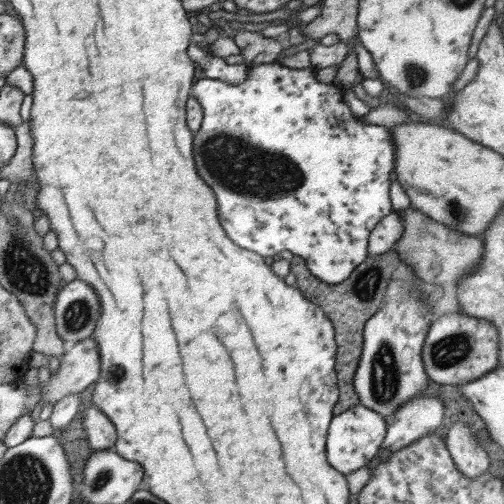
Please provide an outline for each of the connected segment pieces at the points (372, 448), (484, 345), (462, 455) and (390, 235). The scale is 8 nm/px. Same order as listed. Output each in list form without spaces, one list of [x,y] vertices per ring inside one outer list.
[[[361,404],[351,406],[349,410],[336,414],[331,419],[327,440],[325,440],[327,463],[338,469],[339,472],[343,472],[344,475],[365,467],[365,464],[378,452],[377,449],[382,446],[385,432],[386,422],[384,418]]]
[[[456,311],[438,316],[429,326],[421,348],[422,366],[429,381],[443,385],[461,385],[484,376],[500,365],[499,335],[487,319]]]
[[[453,423],[447,429],[443,441],[455,467],[465,477],[478,477],[487,470],[489,466],[487,452],[479,446],[479,442],[466,423]]]
[[[390,212],[375,224],[368,237],[368,254],[377,256],[392,250],[403,233],[401,219]]]

